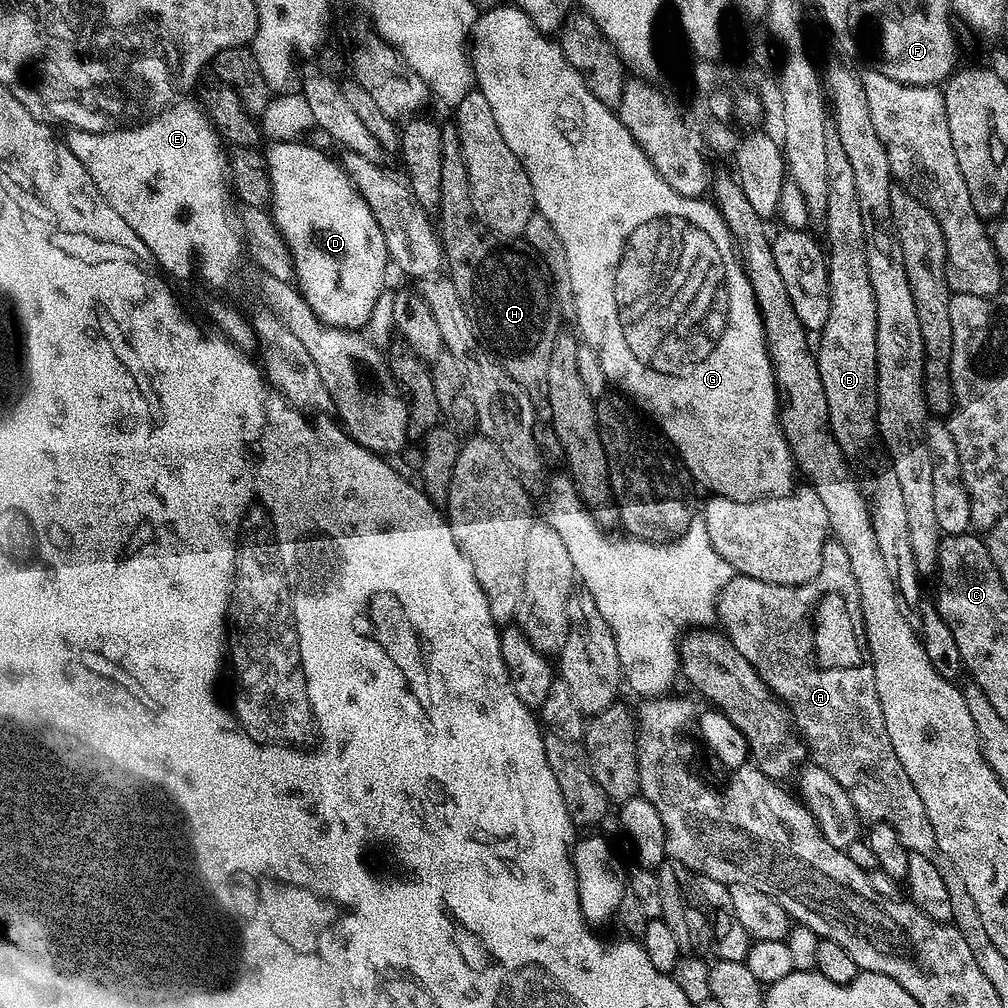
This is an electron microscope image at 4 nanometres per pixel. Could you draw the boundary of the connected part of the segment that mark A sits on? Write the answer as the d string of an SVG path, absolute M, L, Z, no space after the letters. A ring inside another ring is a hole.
M733 575L731 582L720 591L716 603L716 619L729 642L754 666L754 670L766 682L766 686L777 700L788 709L795 731L801 741L812 751L811 759L822 766L848 791L854 802L861 821L869 825L889 824L894 826L898 838L908 847L909 853L917 852L923 856L931 856L934 866L939 866L944 857L937 854L936 835L930 826L930 818L926 814L926 806L922 806L922 798L918 798L918 790L914 790L914 782L902 770L902 762L898 762L898 754L894 754L894 746L890 746L890 734L886 734L886 722L882 718L882 706L878 702L878 690L874 686L874 678L854 678L846 680L842 672L812 672L810 658L806 658L806 644L812 642L812 626L820 626L818 618L824 620L826 598L837 596L842 591L840 584L831 584L825 578L807 580L804 584L771 584L755 580L749 576ZM850 690L860 696L846 696Z

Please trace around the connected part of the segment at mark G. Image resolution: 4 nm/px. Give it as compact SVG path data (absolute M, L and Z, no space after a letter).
M514 4L492 8L485 15L483 13L477 17L470 33L469 63L472 66L473 81L475 82L477 91L481 92L484 94L484 97L486 97L486 102L490 105L490 112L494 115L494 122L498 125L498 130L502 133L502 138L506 141L506 146L508 146L510 152L522 162L522 166L527 172L527 177L530 178L535 211L540 216L546 218L551 229L554 230L554 234L556 234L562 242L562 250L566 254L566 266L570 270L572 308L574 309L574 313L576 312L576 324L580 327L581 334L584 335L584 342L590 348L588 350L595 359L600 375L604 377L605 381L607 381L611 387L613 384L614 387L621 388L621 390L633 400L631 403L635 405L637 409L640 407L642 411L649 412L649 414L660 423L661 430L668 435L669 442L673 444L671 447L674 449L675 455L682 461L683 467L686 469L689 477L691 477L695 483L697 480L698 483L705 484L710 490L709 493L717 496L725 496L727 500L737 500L738 502L746 502L747 504L749 504L751 500L766 500L769 496L788 495L789 492L793 491L794 485L797 483L795 480L798 480L798 469L796 461L792 459L792 452L788 449L787 442L784 441L784 432L780 429L778 423L778 417L780 415L780 396L778 395L778 389L776 387L776 375L772 373L772 359L768 357L768 343L764 340L764 321L762 320L759 324L756 324L756 317L760 315L760 309L754 312L748 312L748 308L728 308L728 312L732 312L732 324L724 324L724 316L720 316L720 320L716 320L716 312L712 312L712 308L684 308L684 304L688 304L688 292L660 292L660 288L656 288L656 264L652 264L652 260L628 260L628 248L624 248L624 244L608 244L608 240L604 240L604 244L600 244L600 240L592 240L592 232L624 232L624 236L640 236L640 244L648 244L648 228L672 228L672 224L680 224L680 222L676 222L676 216L670 216L670 214L652 214L652 182L657 180L659 174L655 172L654 166L649 163L647 157L644 156L644 152L625 130L617 113L613 111L611 107L600 102L598 98L586 88L583 84L583 78L581 78L571 66L571 62L565 58L559 43L550 39L545 33L539 32L539 30L534 27L533 23L530 22L528 16Z

